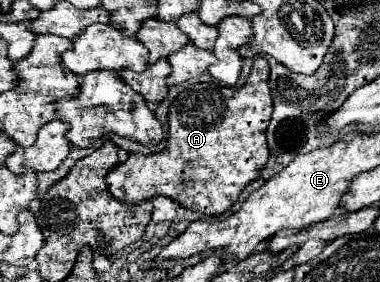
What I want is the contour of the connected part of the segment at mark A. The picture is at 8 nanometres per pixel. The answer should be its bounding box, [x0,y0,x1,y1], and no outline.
[105,55,273,215]

